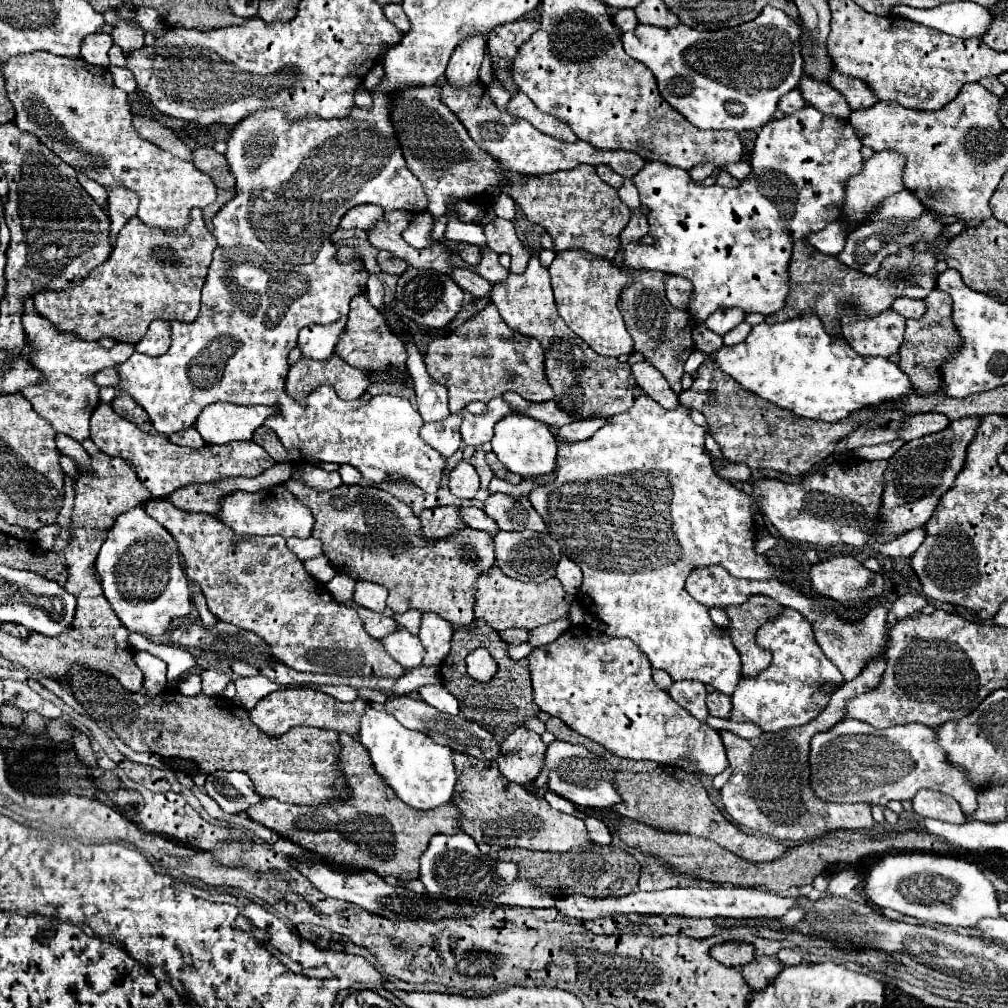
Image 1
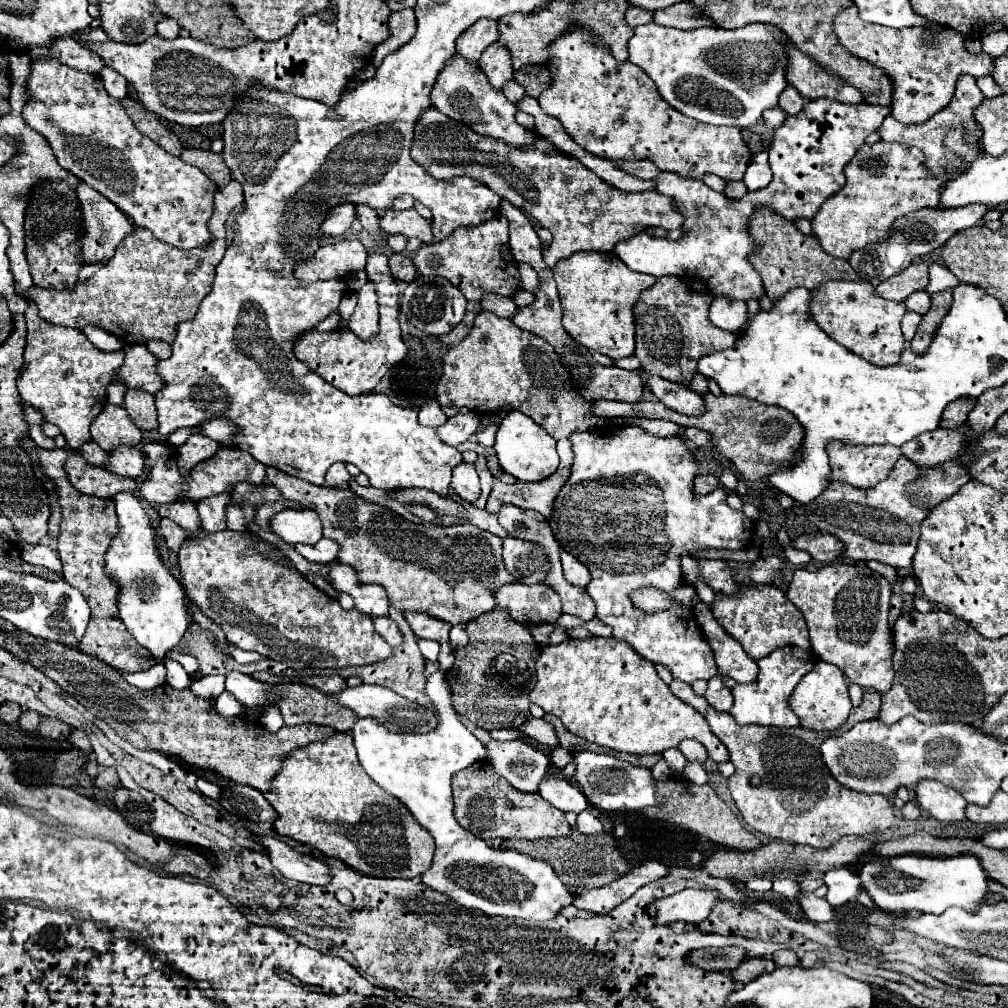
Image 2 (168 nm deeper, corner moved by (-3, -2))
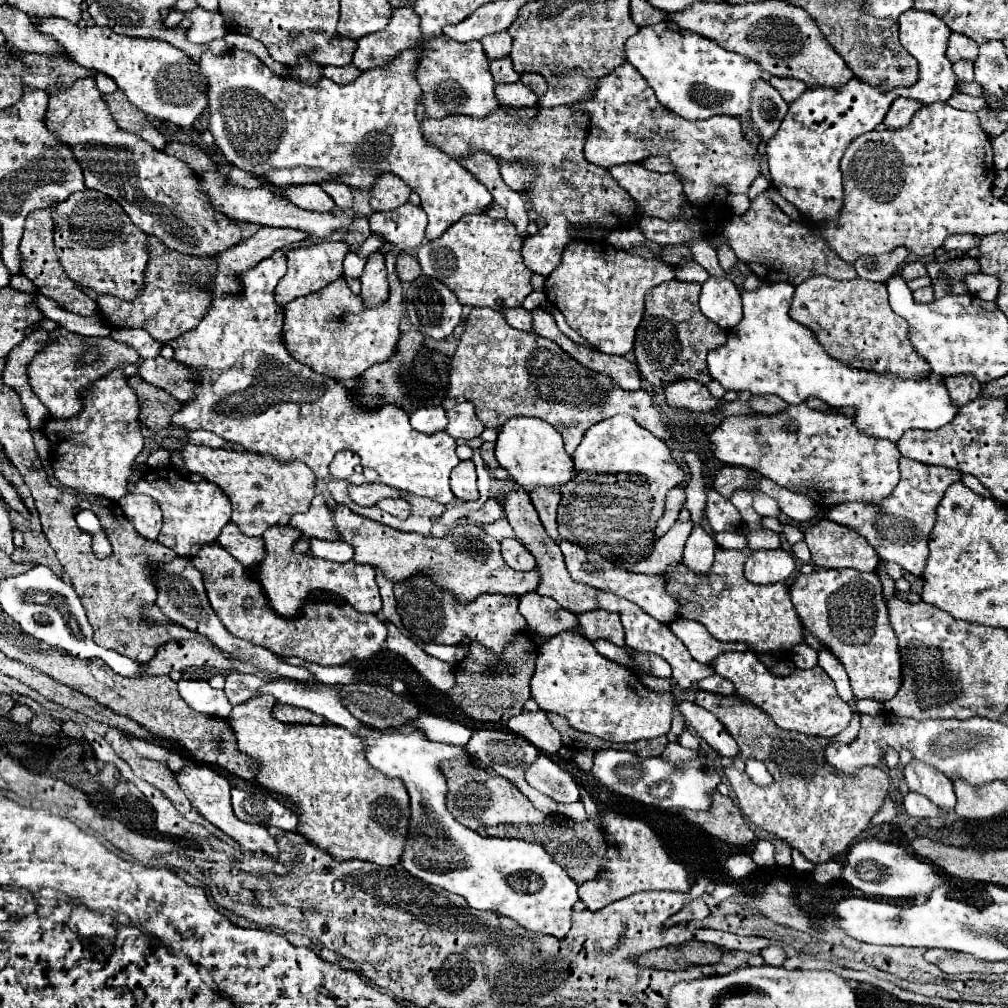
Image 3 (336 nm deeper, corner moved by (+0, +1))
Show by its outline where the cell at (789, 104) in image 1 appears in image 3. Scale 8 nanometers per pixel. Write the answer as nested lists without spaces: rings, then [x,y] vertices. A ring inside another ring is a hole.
[[[772,76],[770,78],[770,84],[780,92],[780,96],[790,104],[794,102],[798,96],[802,96],[806,92],[806,84],[800,82],[800,80],[792,80],[792,78],[778,78],[778,76]]]

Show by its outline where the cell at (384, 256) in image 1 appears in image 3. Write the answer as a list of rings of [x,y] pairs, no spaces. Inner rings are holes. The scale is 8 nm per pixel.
[[[402,252],[396,260],[396,274],[402,282],[412,282],[420,276],[420,264],[412,254]]]

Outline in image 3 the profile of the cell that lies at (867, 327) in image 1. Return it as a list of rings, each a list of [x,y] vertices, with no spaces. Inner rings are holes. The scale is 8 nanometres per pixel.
[[[812,276],[796,286],[790,316],[796,322],[808,326],[832,358],[842,360],[850,366],[874,370],[874,372],[882,372],[882,374],[894,374],[900,378],[918,378],[928,372],[928,364],[920,356],[916,356],[916,352],[908,340],[908,324],[892,312],[892,308],[888,304],[886,284],[882,284],[882,282],[868,282],[864,278],[840,282],[840,280],[832,280],[828,276]]]

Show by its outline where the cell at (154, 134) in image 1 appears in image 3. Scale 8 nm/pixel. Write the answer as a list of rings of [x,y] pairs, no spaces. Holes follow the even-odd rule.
[[[116,90],[114,94],[106,94],[104,100],[106,100],[106,104],[108,104],[110,112],[112,112],[112,118],[116,120],[116,124],[122,130],[140,136],[142,140],[150,142],[158,150],[164,148],[166,138],[146,120],[144,112],[140,112],[138,108],[132,108],[132,104],[128,104],[128,98],[124,96],[124,92]]]

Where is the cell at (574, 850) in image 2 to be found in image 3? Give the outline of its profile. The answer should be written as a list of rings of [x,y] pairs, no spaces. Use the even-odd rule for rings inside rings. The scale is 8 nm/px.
[[[550,814],[542,824],[532,824],[532,826],[500,824],[500,826],[486,828],[486,834],[494,838],[520,838],[520,840],[540,844],[552,856],[552,860],[556,860],[556,864],[560,864],[568,872],[568,876],[572,876],[572,880],[576,880],[576,884],[594,880],[594,876],[604,866],[604,852],[606,852],[604,834],[594,820],[578,824],[562,814]]]

